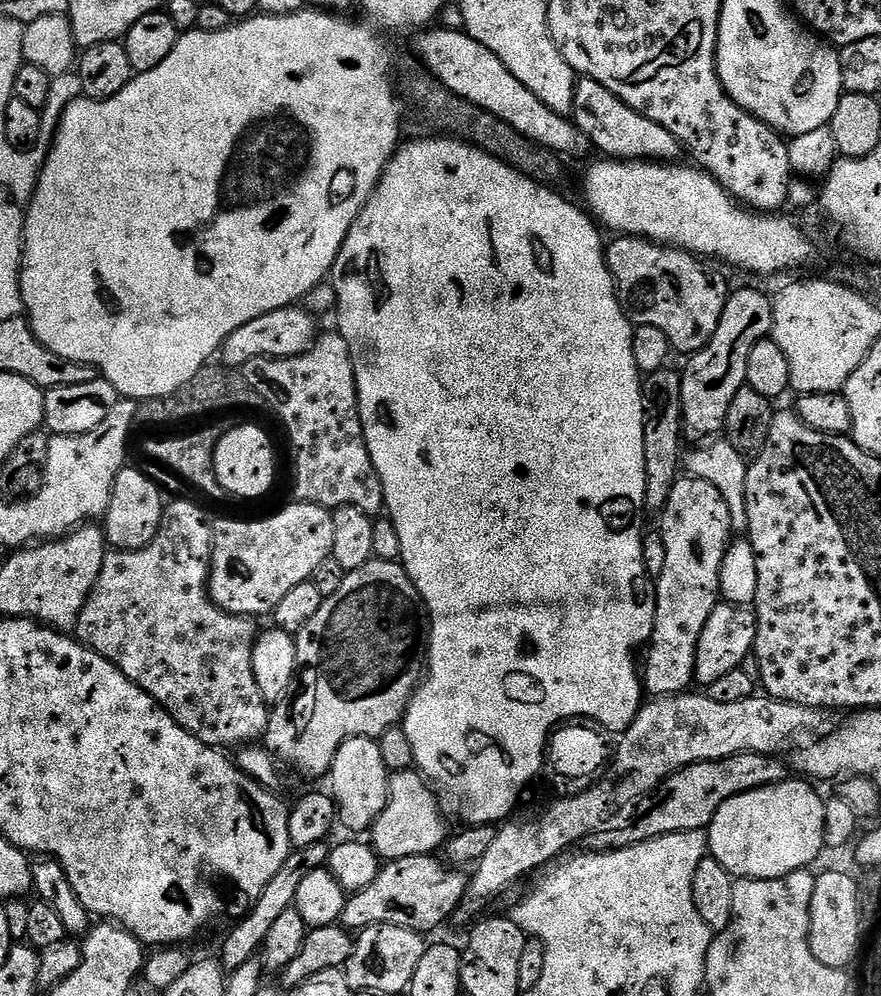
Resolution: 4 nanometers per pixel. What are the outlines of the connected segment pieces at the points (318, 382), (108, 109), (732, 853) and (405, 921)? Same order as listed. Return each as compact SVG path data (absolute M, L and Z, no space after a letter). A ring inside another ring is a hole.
M332 330L325 336L324 333L317 335L312 346L302 354L281 360L277 356L255 356L244 364L242 371L250 386L254 386L254 390L260 395L261 401L265 405L268 403L284 419L284 428L296 447L295 499L302 504L317 504L329 510L358 506L358 510L362 510L367 516L379 517L385 511L384 491L378 470L374 470L370 450L366 446L356 375L346 338L342 338L339 331Z
M301 10L291 12L285 16L265 16L263 14L252 14L239 22L228 25L226 30L217 32L201 32L199 30L188 30L177 40L174 50L166 54L166 59L158 62L154 70L133 75L132 81L118 94L114 94L105 100L90 100L81 98L71 100L66 110L60 116L60 123L56 126L56 134L51 137L52 149L47 149L44 164L40 168L40 177L36 183L36 189L32 195L32 201L28 204L28 213L24 216L24 257L20 259L20 289L22 290L22 302L28 325L32 333L46 346L46 350L54 350L67 360L73 360L79 364L88 364L95 368L103 379L109 380L116 387L121 397L134 401L153 400L169 396L178 391L194 374L198 374L209 363L211 356L215 357L220 349L224 347L226 338L238 330L238 326L246 326L254 318L262 318L262 314L270 314L279 308L291 308L299 305L307 297L314 286L325 283L329 279L332 267L340 253L342 242L346 234L350 234L350 226L358 218L362 206L370 198L375 190L377 182L382 178L384 167L391 160L396 149L402 143L400 137L400 100L392 93L392 52L388 44L368 24L355 24L347 20L347 15L333 14L328 10Z
M789 778L783 780L781 784L771 784L765 788L755 788L749 792L738 794L734 798L730 798L726 802L722 802L722 806L714 814L712 823L708 825L706 831L708 833L708 851L711 856L726 869L733 878L742 880L781 880L786 874L794 874L795 872L803 872L820 856L820 851L825 851L826 845L824 843L824 802L825 797L819 796L813 785L804 778Z
M435 855L411 856L389 860L381 867L378 878L366 886L366 890L351 893L344 901L344 912L340 915L339 923L349 930L363 930L372 928L376 924L393 924L409 928L421 934L429 934L435 928L440 928L447 922L448 916L456 912L456 907L461 907L468 894L467 875L463 876L461 869L449 866L443 859L436 860Z

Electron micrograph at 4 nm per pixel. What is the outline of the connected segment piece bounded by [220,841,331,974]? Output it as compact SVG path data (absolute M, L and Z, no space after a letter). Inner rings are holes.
M327 841L312 843L310 846L297 848L288 856L282 869L270 880L266 890L260 895L249 910L237 922L236 926L227 936L220 954L221 967L227 973L233 973L242 965L255 957L263 944L270 927L274 926L275 919L283 914L286 909L293 907L296 901L299 883L314 869L323 867L331 852L331 845Z

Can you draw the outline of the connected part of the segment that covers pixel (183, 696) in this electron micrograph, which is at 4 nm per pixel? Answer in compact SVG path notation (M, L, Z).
M169 499L164 506L162 522L158 534L146 546L136 550L121 548L119 550L105 551L102 562L102 574L98 574L98 582L94 582L94 590L90 590L90 598L86 598L86 606L82 606L82 614L78 618L74 629L75 639L88 648L92 648L102 658L106 658L130 682L134 682L146 694L150 694L155 700L172 715L174 722L182 726L190 734L194 734L204 744L211 748L227 749L227 744L235 746L248 746L259 741L268 730L268 718L270 715L269 701L264 699L262 690L258 690L258 678L254 678L254 646L258 635L257 621L246 616L237 616L235 612L229 612L215 603L208 586L208 570L212 566L212 524L204 517L204 512L192 500Z

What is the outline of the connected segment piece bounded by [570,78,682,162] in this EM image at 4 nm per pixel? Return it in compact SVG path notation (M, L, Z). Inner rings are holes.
M584 78L577 83L574 106L570 117L573 124L588 137L593 145L601 148L603 155L616 160L646 160L649 162L672 162L682 152L681 145L658 122L638 114L626 102L619 100L602 82Z

